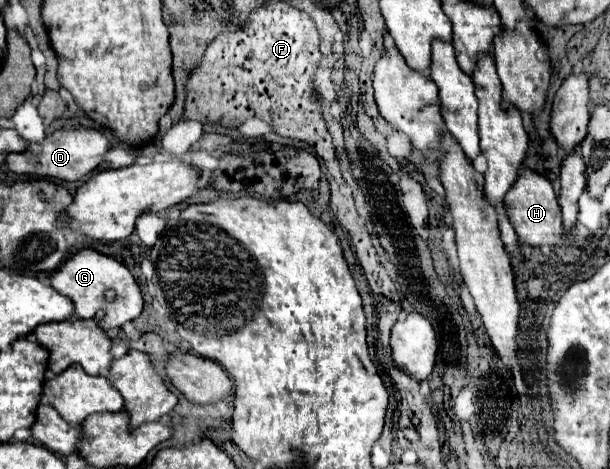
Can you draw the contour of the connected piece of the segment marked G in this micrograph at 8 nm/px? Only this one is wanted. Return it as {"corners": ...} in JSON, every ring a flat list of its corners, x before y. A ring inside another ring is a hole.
{"corners":[[86,248,86,250,80,250,76,252,74,256,70,256,54,274,52,274,52,286,74,300,76,304,76,316,78,318,92,318,98,310,104,310,106,316,104,320,100,322,102,328,110,330,110,328,120,328,122,324,126,322,132,322,140,316,142,308,144,308,144,300,142,300,142,292,140,292,140,286,136,284,134,276,130,274,130,270,110,258,110,256,104,256,92,248],[106,290,114,290,114,298,108,300,104,294]]}

